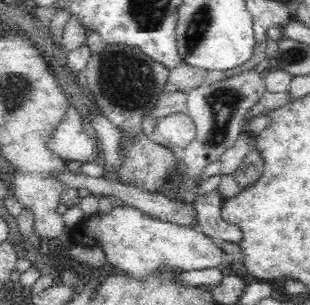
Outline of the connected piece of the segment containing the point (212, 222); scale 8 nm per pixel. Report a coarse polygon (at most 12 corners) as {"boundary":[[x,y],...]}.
{"boundary":[[214,188],[191,192],[198,228],[217,241],[241,244],[243,231],[221,216],[226,199]]}

